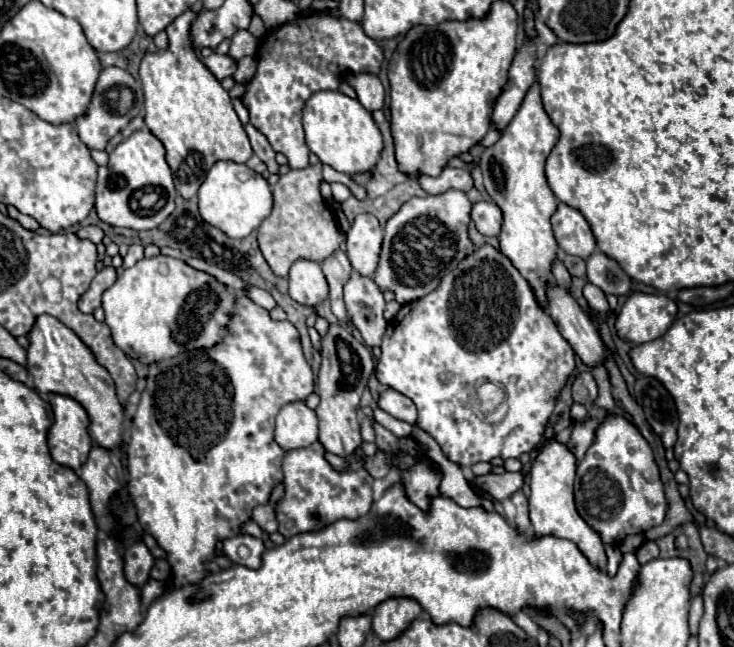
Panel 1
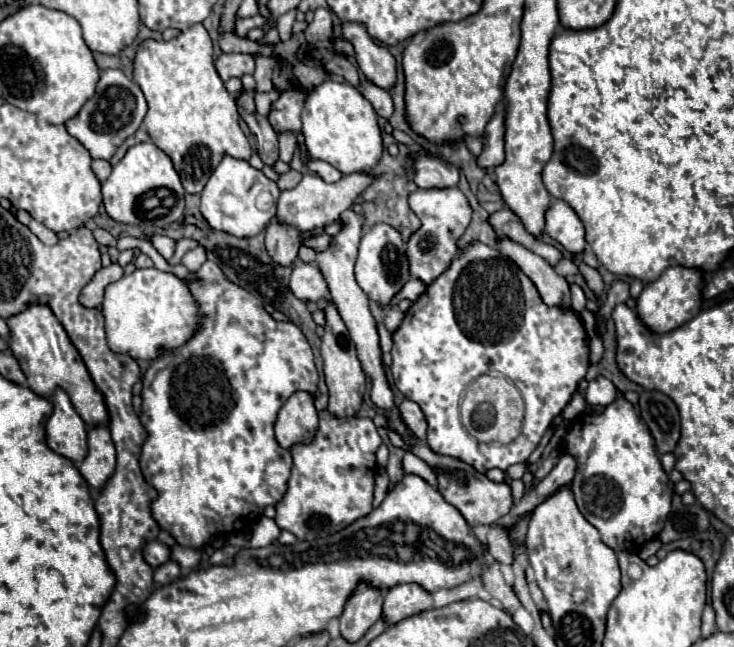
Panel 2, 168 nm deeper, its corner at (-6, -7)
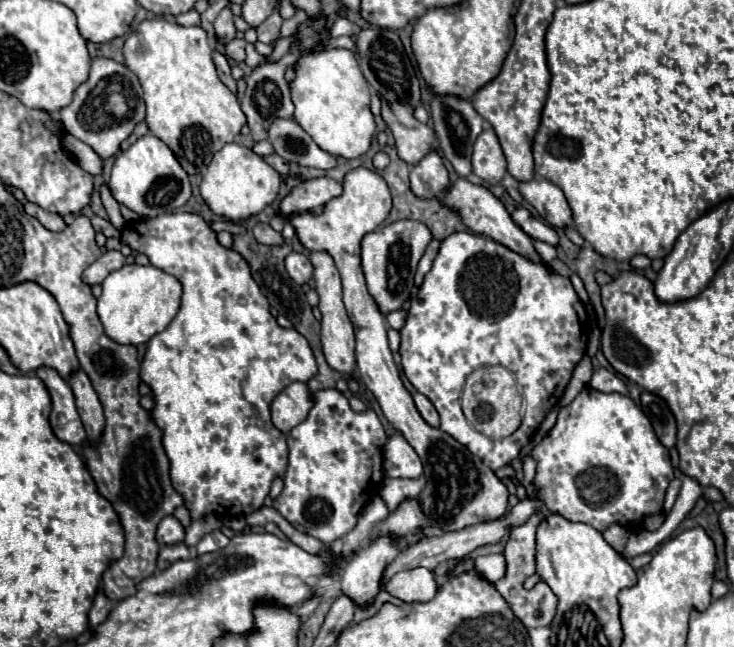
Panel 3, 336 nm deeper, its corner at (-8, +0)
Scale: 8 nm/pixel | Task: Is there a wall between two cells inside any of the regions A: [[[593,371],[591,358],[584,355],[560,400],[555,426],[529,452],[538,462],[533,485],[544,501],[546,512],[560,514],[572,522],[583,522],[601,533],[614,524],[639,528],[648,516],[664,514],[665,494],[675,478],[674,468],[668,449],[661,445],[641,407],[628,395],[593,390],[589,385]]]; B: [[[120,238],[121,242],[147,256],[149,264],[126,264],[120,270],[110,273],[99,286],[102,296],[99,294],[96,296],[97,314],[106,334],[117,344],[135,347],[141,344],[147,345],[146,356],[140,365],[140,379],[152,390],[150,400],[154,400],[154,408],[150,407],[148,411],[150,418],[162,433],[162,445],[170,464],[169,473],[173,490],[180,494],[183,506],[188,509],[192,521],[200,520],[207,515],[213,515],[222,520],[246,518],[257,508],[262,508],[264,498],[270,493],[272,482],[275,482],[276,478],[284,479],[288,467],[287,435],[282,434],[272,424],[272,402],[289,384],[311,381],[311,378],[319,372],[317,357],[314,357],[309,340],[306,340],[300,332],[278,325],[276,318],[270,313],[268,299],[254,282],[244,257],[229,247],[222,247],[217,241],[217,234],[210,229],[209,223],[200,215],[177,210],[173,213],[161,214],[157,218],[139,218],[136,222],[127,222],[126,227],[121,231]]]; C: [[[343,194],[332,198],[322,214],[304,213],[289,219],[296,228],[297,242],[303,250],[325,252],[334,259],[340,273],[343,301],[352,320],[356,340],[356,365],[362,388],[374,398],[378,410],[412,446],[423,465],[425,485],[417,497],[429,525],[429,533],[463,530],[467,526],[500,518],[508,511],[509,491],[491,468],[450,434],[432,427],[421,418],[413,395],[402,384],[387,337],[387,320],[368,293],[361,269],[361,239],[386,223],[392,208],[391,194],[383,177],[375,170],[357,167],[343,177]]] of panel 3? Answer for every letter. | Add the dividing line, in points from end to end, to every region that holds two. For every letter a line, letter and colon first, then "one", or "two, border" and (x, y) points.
A: two, border (589, 385), (569, 403), (559, 407)
B: two, border (149, 263), (173, 275), (179, 281), (182, 292), (178, 311), (147, 344)
C: one

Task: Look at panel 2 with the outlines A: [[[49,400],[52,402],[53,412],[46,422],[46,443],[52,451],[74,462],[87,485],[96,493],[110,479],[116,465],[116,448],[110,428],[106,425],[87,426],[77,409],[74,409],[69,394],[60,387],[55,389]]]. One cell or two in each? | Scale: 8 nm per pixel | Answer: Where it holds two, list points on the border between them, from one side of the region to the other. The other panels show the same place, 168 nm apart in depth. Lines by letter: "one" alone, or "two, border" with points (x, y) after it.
A: two, border (87, 426), (87, 452), (78, 466)

